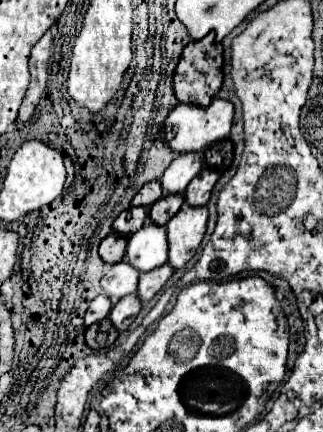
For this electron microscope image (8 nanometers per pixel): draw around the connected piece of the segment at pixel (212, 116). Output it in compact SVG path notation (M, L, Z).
M214 98L210 106L200 108L200 106L190 106L190 104L178 104L168 118L164 120L166 126L170 126L170 140L166 140L168 148L174 154L184 154L184 152L200 152L204 148L208 148L210 144L214 144L216 140L222 140L224 136L228 136L230 128L232 128L232 118L234 118L234 106L228 100L220 100Z

